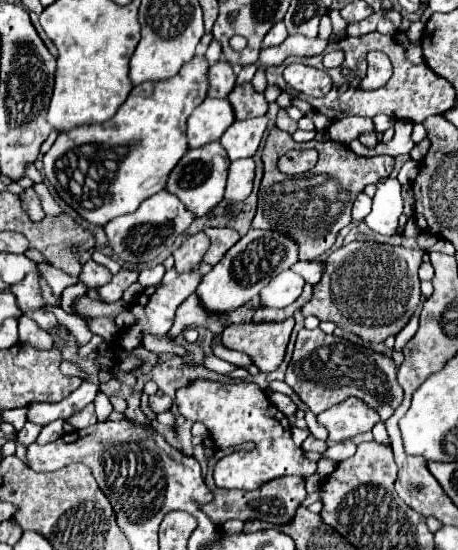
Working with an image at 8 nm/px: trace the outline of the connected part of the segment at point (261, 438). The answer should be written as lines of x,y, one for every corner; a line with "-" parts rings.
195,380
177,390
175,404
181,416
207,426
213,446
217,450
241,442
255,442
257,450
253,448
251,452
231,452
229,456
217,462
213,476
219,488
252,491
273,478
281,478
281,476
309,478
311,474
315,474
317,464
309,462
303,456
301,448
293,444
289,418
269,402
267,394
257,384
253,382
223,384
211,380

